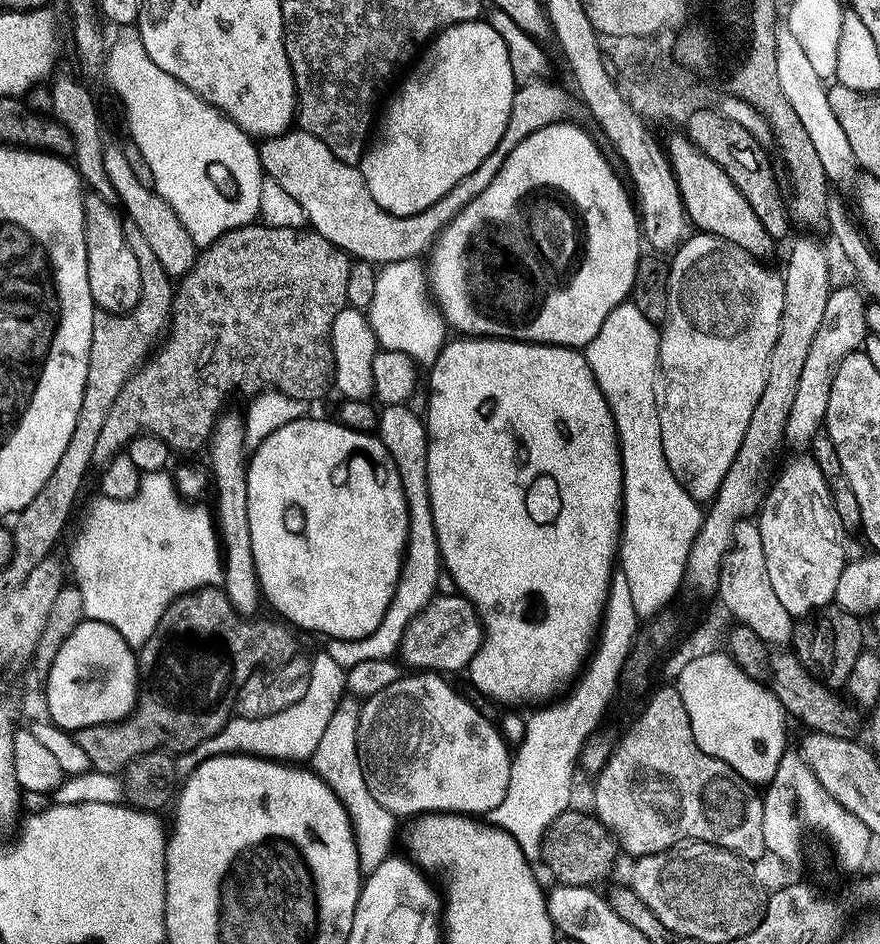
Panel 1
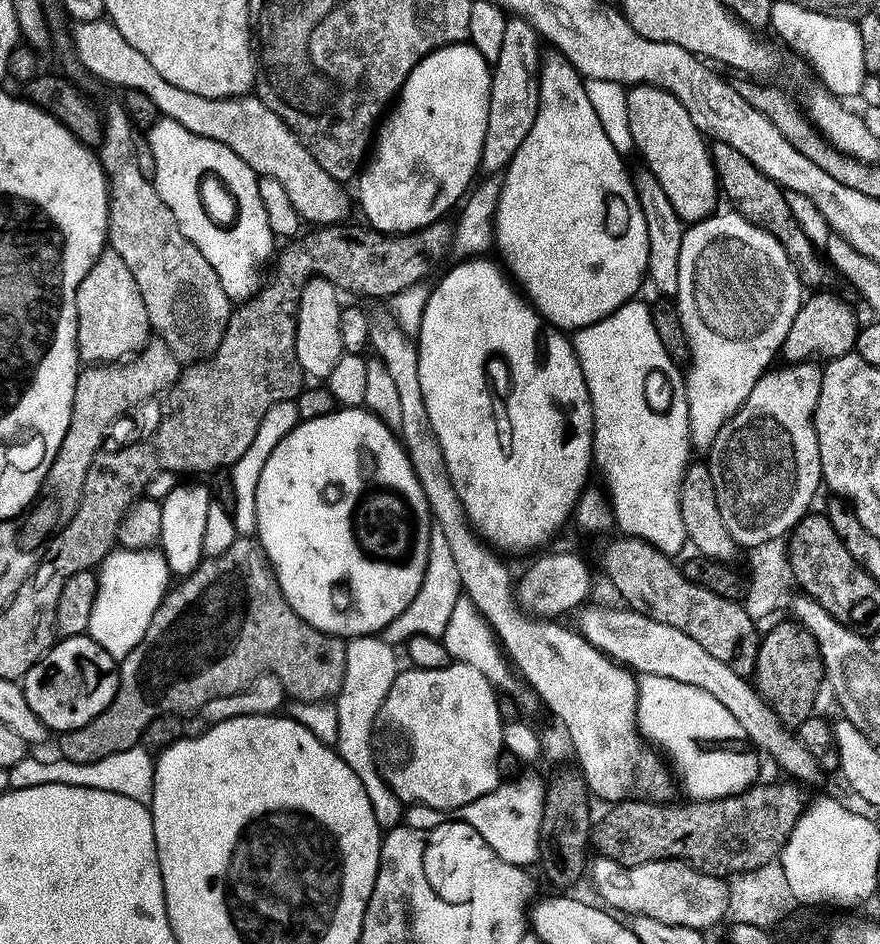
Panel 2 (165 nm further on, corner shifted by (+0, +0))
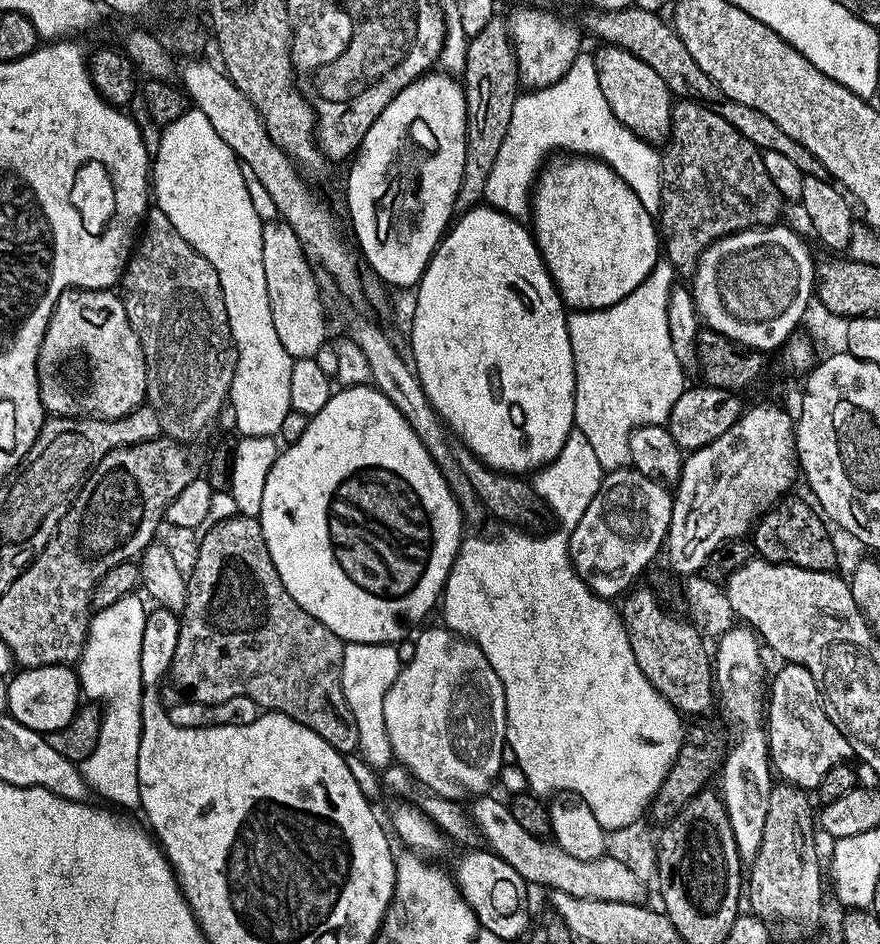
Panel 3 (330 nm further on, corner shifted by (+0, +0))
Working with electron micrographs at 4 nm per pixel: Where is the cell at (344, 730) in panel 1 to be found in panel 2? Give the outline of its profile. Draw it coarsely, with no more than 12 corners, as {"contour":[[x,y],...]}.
{"contour":[[351,637],[334,705],[337,752],[382,830],[404,802],[376,768],[372,736],[398,671],[395,647]]}

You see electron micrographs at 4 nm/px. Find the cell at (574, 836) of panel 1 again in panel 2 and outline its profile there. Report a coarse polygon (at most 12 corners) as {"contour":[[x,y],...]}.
{"contour":[[801,783],[664,807],[627,798],[593,831],[626,867],[723,878],[777,857]]}

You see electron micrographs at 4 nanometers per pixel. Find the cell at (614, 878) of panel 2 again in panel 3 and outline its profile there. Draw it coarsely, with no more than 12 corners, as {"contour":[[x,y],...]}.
{"contour":[[505,801],[470,818],[525,883],[636,904],[643,883],[607,854],[574,858],[521,828]]}

